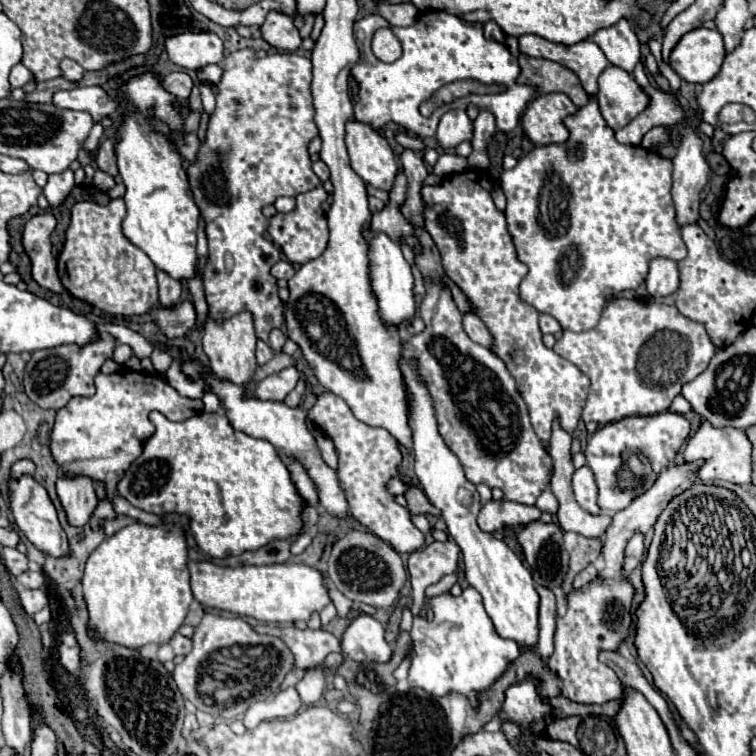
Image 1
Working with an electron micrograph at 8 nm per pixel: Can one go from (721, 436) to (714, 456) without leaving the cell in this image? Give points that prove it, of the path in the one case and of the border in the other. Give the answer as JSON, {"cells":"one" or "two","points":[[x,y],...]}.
{"cells":"one","points":[[723,448]]}

